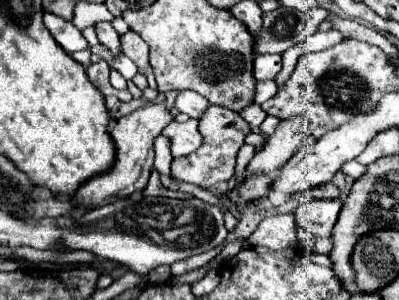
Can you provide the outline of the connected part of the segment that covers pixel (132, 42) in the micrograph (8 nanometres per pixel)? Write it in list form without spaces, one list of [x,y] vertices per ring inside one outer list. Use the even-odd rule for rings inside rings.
[[[127,32],[126,34],[120,37],[121,40],[121,52],[125,54],[125,56],[129,56],[135,64],[137,64],[137,68],[139,68],[139,72],[143,74],[143,76],[147,76],[147,80],[149,80],[149,88],[155,88],[157,84],[155,84],[155,76],[153,76],[153,70],[151,70],[151,64],[149,64],[149,46],[145,44],[145,40],[143,38],[139,38],[135,32]]]

